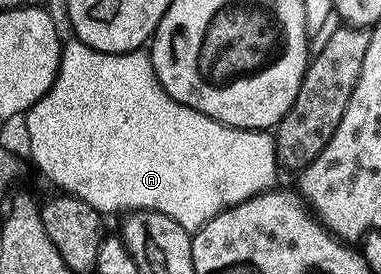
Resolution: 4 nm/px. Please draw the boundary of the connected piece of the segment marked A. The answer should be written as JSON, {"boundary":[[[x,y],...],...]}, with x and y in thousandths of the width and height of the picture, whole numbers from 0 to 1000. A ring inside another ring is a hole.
{"boundary":[[[184,139],[184,150],[176,142],[160,164],[155,255],[144,270],[134,321],[76,394],[76,405],[66,412],[63,438],[68,438],[68,511],[79,522],[79,569],[89,580],[92,606],[152,682],[144,690],[210,719],[220,737],[231,737],[231,752],[241,752],[252,770],[270,781],[310,774],[318,759],[417,774],[420,781],[441,781],[441,796],[472,810],[472,825],[483,825],[491,839],[517,839],[549,810],[559,788],[585,774],[588,763],[661,723],[675,701],[701,697],[703,679],[722,668],[719,639],[732,639],[735,628],[730,580],[719,558],[719,500],[706,478],[612,467],[462,372],[420,314],[394,208],[373,182],[357,190],[265,190],[262,182],[241,182],[228,161],[199,139]]]}

